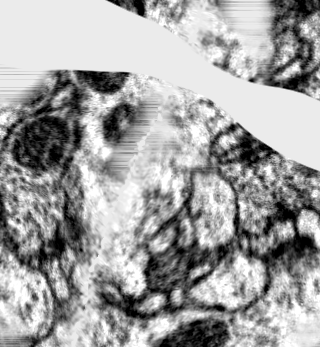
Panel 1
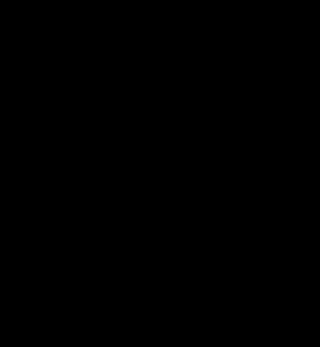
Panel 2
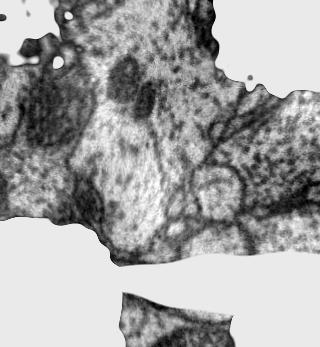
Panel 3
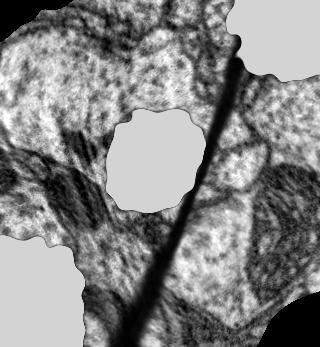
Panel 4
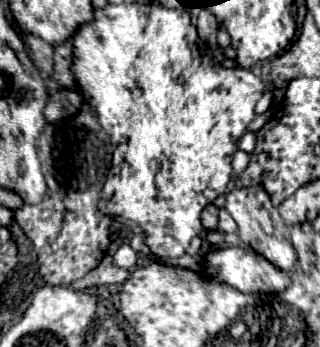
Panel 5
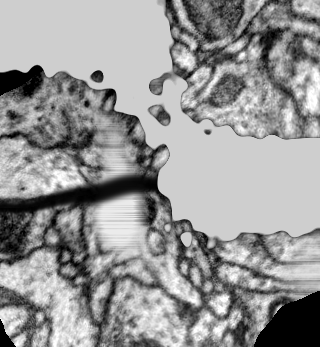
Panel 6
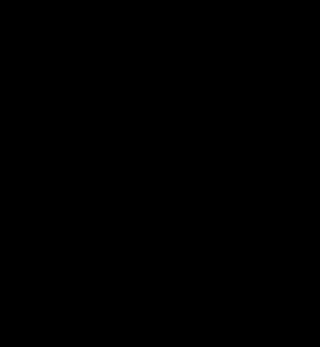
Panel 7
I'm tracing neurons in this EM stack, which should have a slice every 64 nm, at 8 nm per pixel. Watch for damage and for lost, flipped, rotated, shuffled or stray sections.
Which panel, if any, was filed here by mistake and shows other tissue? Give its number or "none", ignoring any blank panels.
6

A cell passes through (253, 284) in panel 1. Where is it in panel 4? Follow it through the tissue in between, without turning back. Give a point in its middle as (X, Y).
(237, 169)

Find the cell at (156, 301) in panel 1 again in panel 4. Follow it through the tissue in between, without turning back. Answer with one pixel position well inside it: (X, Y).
(203, 193)

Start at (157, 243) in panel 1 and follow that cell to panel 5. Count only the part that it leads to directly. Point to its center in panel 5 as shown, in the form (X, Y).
(210, 216)

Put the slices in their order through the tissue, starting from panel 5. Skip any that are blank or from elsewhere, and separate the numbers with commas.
5, 4, 3, 1

